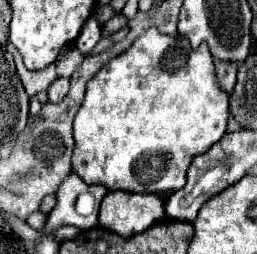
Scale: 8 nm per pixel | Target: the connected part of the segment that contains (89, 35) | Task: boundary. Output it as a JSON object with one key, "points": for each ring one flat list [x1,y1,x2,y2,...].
{"points":[[93,16,93,18,83,26,83,32,79,34,75,46,77,46,77,50,79,50,83,56,87,56,87,54,95,48,95,44,99,42,99,38,101,38,101,26,99,26,99,22,97,22,95,16]]}

